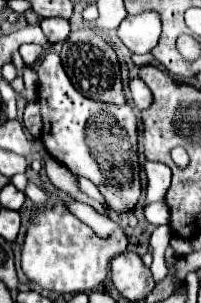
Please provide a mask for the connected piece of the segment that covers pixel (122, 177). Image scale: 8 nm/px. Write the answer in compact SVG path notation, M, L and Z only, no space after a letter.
M48 52L42 58L38 78L38 102L44 118L40 140L46 150L72 174L92 180L106 198L118 200L118 210L132 210L142 194L136 110L128 102L124 106L116 106L82 96L66 76L56 52Z

